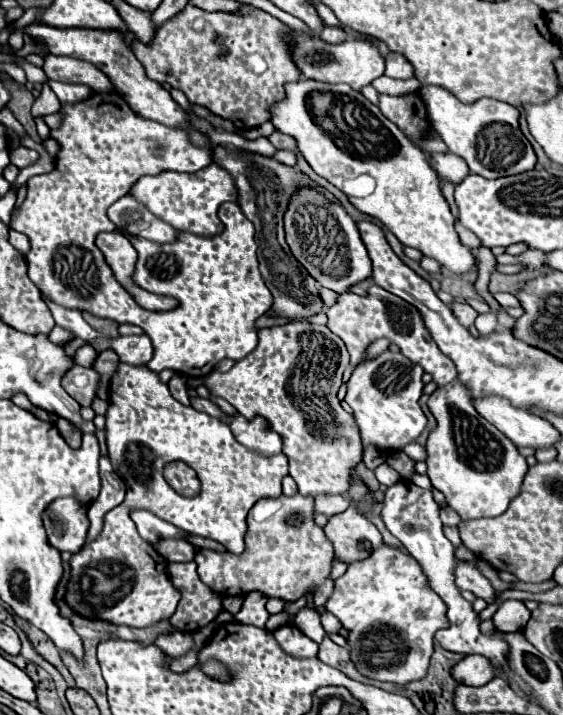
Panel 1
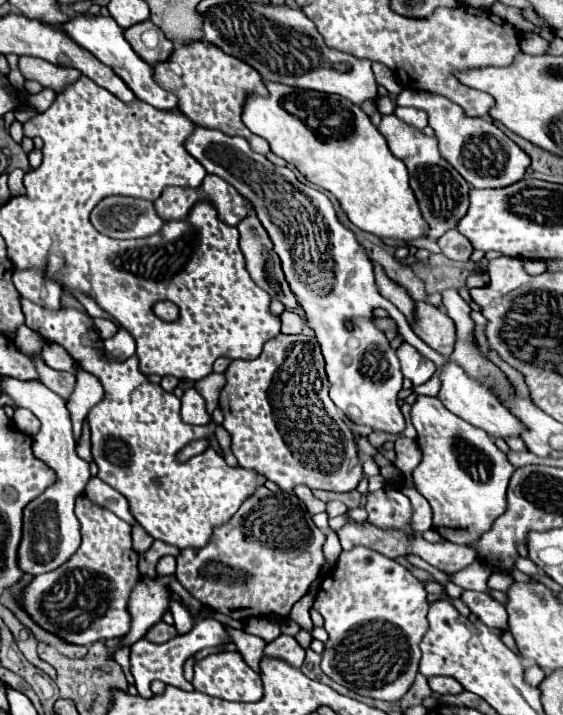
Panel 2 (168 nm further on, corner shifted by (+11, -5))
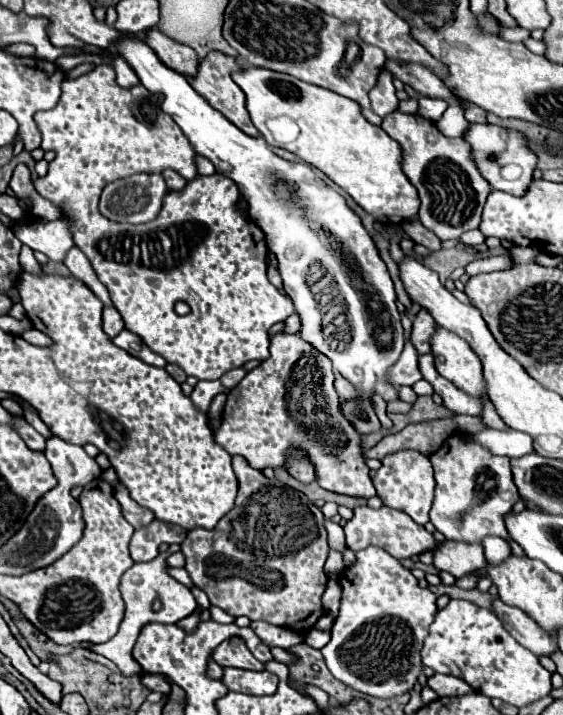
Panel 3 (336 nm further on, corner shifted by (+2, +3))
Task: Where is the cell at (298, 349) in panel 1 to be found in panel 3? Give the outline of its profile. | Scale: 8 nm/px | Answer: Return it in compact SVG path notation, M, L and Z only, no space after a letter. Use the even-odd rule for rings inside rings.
M299 333L273 335L269 359L261 361L255 369L251 369L241 379L241 383L229 391L223 409L223 423L215 431L215 443L221 445L231 455L243 455L247 463L255 469L285 467L293 451L303 451L311 465L315 467L317 483L323 489L345 495L357 495L365 499L369 499L375 493L375 485L369 475L369 467L365 463L361 447L361 435L355 429L355 425L343 415L341 399L335 391L335 375L331 369L331 361L313 345L303 341Z

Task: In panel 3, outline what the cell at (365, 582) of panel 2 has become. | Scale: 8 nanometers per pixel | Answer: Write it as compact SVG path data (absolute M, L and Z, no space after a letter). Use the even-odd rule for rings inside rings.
M365 547L361 551L355 551L355 557L357 561L351 567L345 567L339 575L339 585L343 591L341 609L331 629L331 641L321 649L321 653L335 679L351 685L365 695L397 697L411 691L417 683L419 673L423 671L421 647L429 635L429 625L437 615L437 597L429 589L419 587L419 581L411 569L403 567L399 559L389 557L389 553L381 547Z

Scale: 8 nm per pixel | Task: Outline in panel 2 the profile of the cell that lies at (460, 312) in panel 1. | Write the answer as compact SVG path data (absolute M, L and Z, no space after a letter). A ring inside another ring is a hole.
M416 301L416 317L410 327L428 347L438 351L440 355L450 357L450 353L454 351L454 321L438 307L432 307L426 301Z

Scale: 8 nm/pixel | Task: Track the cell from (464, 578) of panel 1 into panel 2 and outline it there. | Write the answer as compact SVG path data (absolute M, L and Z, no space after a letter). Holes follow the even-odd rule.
M464 591L462 601L470 607L470 611L488 627L496 631L508 631L508 615L502 603L494 601L488 593Z

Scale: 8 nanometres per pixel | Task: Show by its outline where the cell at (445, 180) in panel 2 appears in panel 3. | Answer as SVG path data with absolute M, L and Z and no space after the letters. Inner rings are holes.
M393 111L383 117L381 127L389 137L393 137L403 149L403 171L409 181L415 185L419 195L443 195L439 199L423 201L419 211L421 223L435 231L435 235L445 239L459 239L465 231L477 229L481 223L481 211L485 205L491 187L481 177L473 161L469 161L469 145L463 139L449 139L439 133L433 121L421 115L405 115L401 111Z

